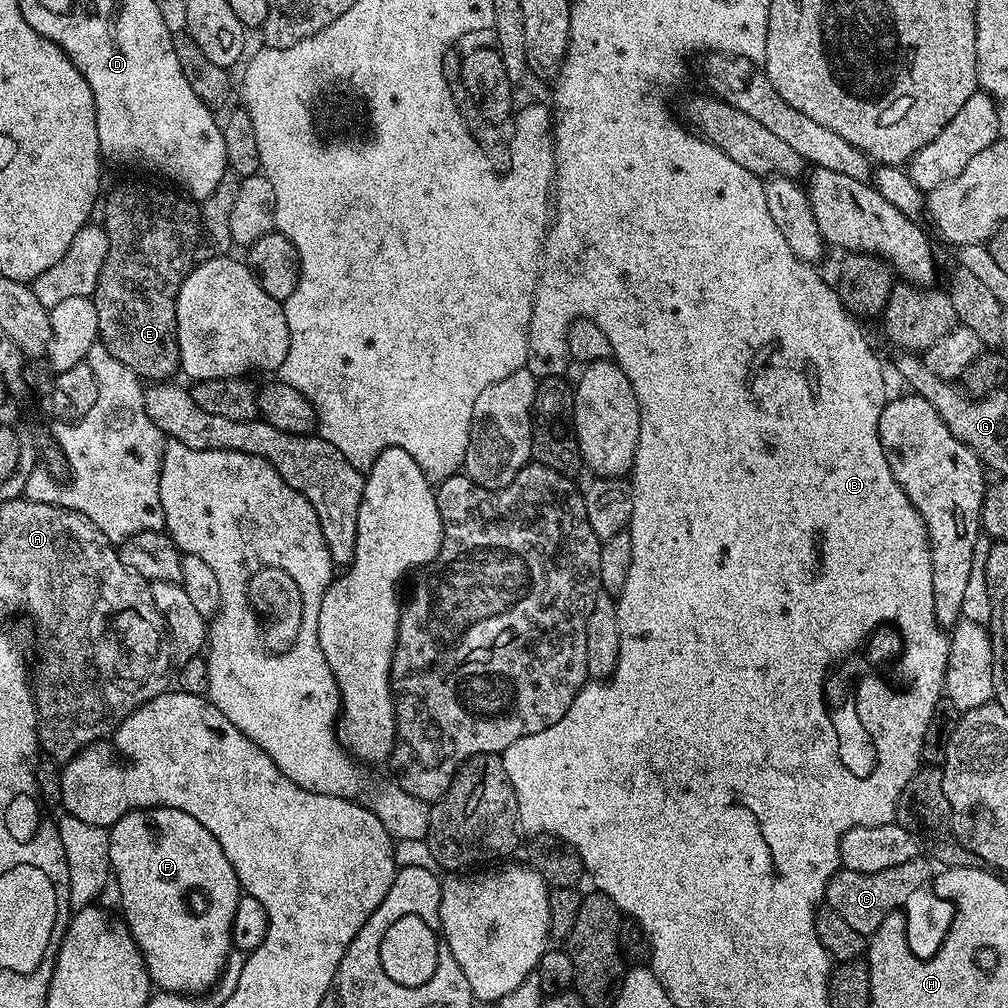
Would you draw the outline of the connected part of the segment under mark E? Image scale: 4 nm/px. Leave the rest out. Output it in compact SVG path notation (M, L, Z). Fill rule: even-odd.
M124 184L114 189L104 204L102 227L108 233L108 249L102 274L98 274L98 286L91 294L94 310L98 310L98 340L122 366L130 366L144 382L171 381L175 377L172 375L182 368L176 341L176 295L197 259L196 243L202 240L202 212L191 199L181 196L160 188Z

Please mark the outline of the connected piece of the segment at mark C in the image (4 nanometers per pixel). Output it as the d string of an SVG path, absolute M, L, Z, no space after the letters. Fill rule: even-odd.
M923 855L914 857L910 862L902 862L902 866L890 866L890 870L878 870L878 874L862 874L841 870L835 872L828 883L826 893L827 907L832 908L858 934L866 938L882 926L887 916L903 909L910 894L920 886L932 884L934 880L934 864Z

